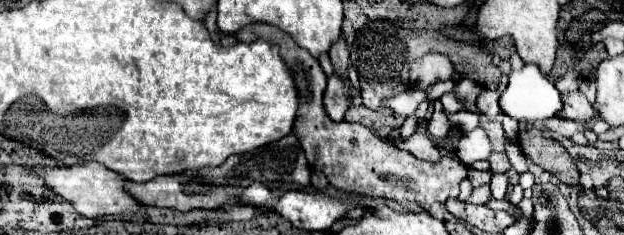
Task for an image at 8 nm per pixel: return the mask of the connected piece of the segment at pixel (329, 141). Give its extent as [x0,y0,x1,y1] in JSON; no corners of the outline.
[237,24,467,210]

